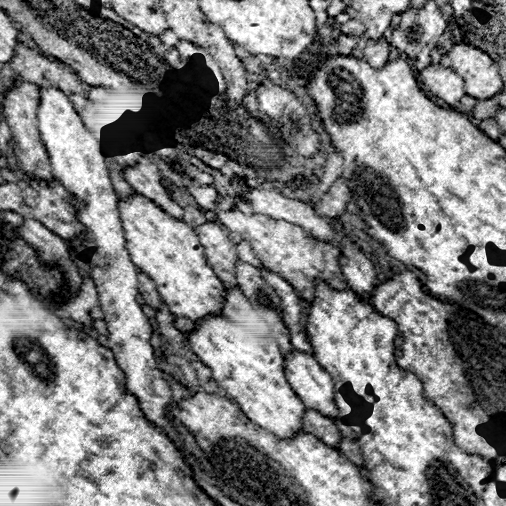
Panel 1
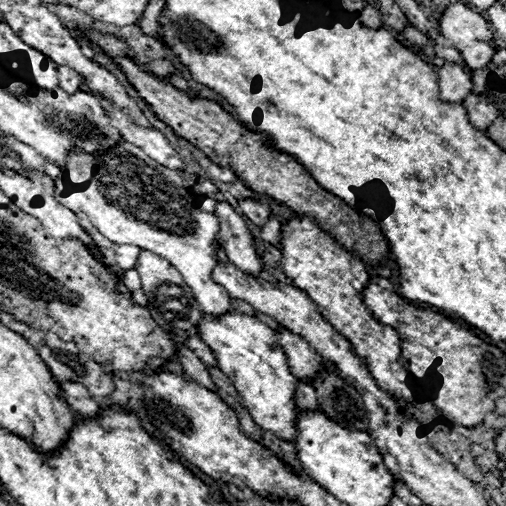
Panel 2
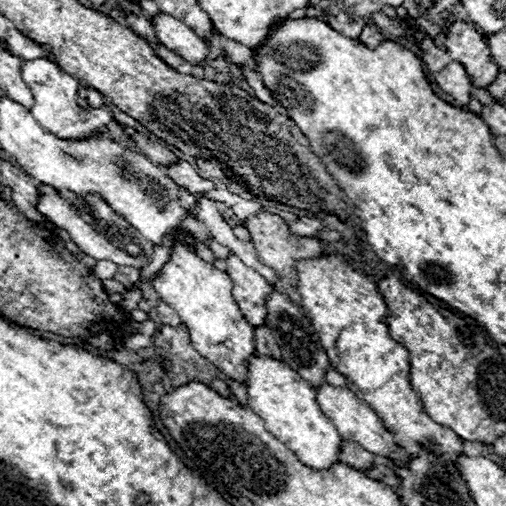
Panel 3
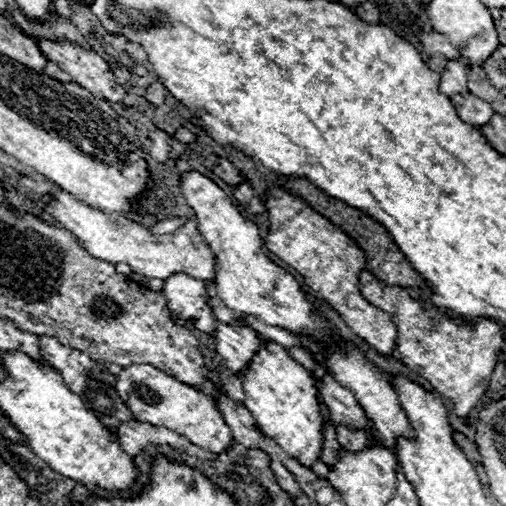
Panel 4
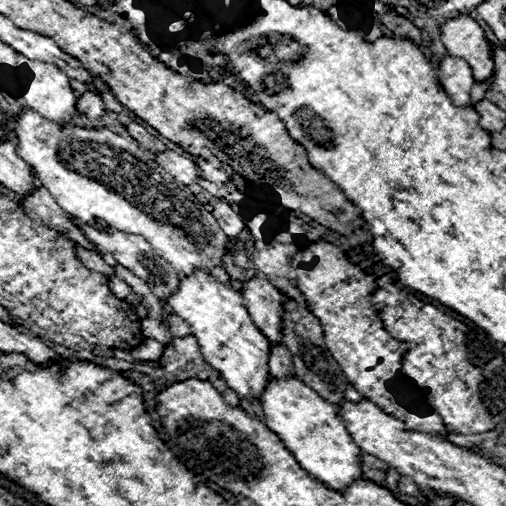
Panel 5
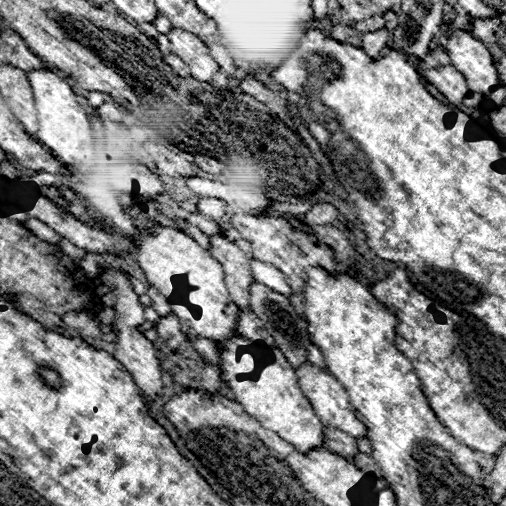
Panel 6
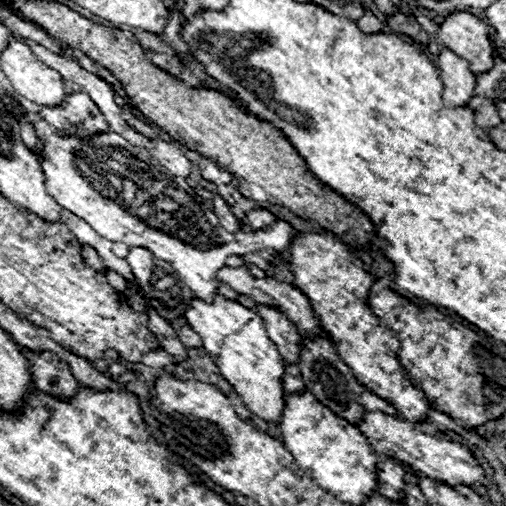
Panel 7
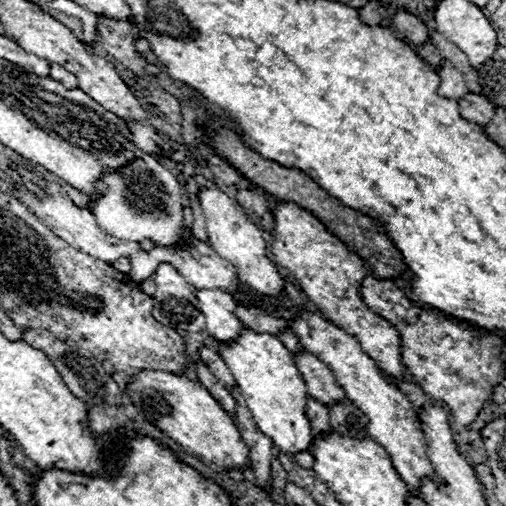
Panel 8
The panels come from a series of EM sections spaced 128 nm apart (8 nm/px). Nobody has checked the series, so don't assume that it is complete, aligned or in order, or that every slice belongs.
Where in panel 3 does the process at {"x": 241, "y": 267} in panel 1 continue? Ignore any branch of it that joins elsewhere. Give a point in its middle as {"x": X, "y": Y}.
{"x": 289, "y": 325}

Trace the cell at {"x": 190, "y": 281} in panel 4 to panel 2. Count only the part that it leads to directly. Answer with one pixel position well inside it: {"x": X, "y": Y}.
{"x": 172, "y": 304}

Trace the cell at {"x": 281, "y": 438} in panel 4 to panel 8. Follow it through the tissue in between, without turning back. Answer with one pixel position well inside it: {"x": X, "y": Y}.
{"x": 266, "y": 373}

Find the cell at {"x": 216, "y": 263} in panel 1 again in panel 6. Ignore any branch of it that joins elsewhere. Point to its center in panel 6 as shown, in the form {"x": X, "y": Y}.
{"x": 239, "y": 276}

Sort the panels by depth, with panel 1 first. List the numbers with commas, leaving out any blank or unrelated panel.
1, 6, 3, 5, 7, 2, 8, 4

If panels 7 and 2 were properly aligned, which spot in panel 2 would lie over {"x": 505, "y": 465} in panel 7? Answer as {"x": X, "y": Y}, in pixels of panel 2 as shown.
{"x": 505, "y": 465}

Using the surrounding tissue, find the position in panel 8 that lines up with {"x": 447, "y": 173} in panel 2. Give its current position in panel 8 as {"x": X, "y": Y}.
{"x": 447, "y": 173}

